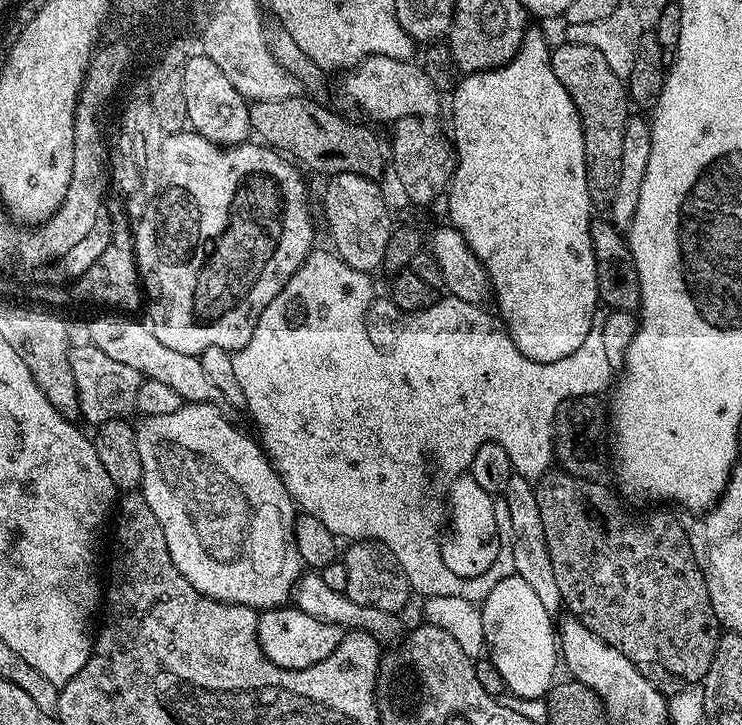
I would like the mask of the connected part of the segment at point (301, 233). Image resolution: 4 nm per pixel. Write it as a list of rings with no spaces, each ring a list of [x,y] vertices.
[[[183,130],[165,135],[162,146],[162,162],[160,163],[160,183],[155,196],[145,207],[143,216],[134,224],[134,243],[136,246],[136,267],[140,270],[140,278],[146,289],[146,296],[152,301],[148,304],[147,323],[152,329],[154,338],[170,350],[178,350],[182,354],[200,357],[210,347],[221,347],[231,354],[250,342],[254,334],[254,326],[258,326],[258,318],[270,302],[290,282],[292,275],[300,269],[302,262],[313,251],[312,244],[312,212],[308,209],[308,192],[304,189],[304,180],[297,165],[291,159],[285,158],[277,149],[265,146],[263,143],[245,142],[235,144],[232,148],[221,148],[219,144],[202,138],[197,132]]]

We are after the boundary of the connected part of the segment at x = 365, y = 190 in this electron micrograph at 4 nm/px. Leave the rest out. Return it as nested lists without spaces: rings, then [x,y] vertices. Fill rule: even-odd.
[[[345,172],[331,177],[327,183],[324,188],[324,220],[328,223],[329,234],[332,235],[331,247],[346,262],[346,266],[359,272],[375,273],[375,268],[379,269],[384,263],[386,242],[390,242],[394,227],[392,216],[388,213],[388,204],[384,201],[384,192],[379,188],[381,185],[365,176]]]

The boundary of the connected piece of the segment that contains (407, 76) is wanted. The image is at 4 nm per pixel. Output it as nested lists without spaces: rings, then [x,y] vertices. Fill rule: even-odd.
[[[369,55],[345,76],[348,76],[344,80],[345,98],[353,100],[366,115],[376,120],[395,122],[407,116],[429,118],[440,112],[441,93],[433,86],[423,67],[412,60]]]

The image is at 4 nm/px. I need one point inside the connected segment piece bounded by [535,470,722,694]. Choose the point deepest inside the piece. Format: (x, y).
(635, 583)

